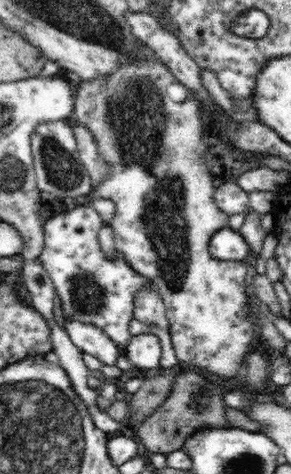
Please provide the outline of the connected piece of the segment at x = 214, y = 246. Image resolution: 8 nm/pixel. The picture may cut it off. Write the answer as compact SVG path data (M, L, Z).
M229 226L217 231L208 244L209 254L217 260L249 262L250 246L248 242Z

